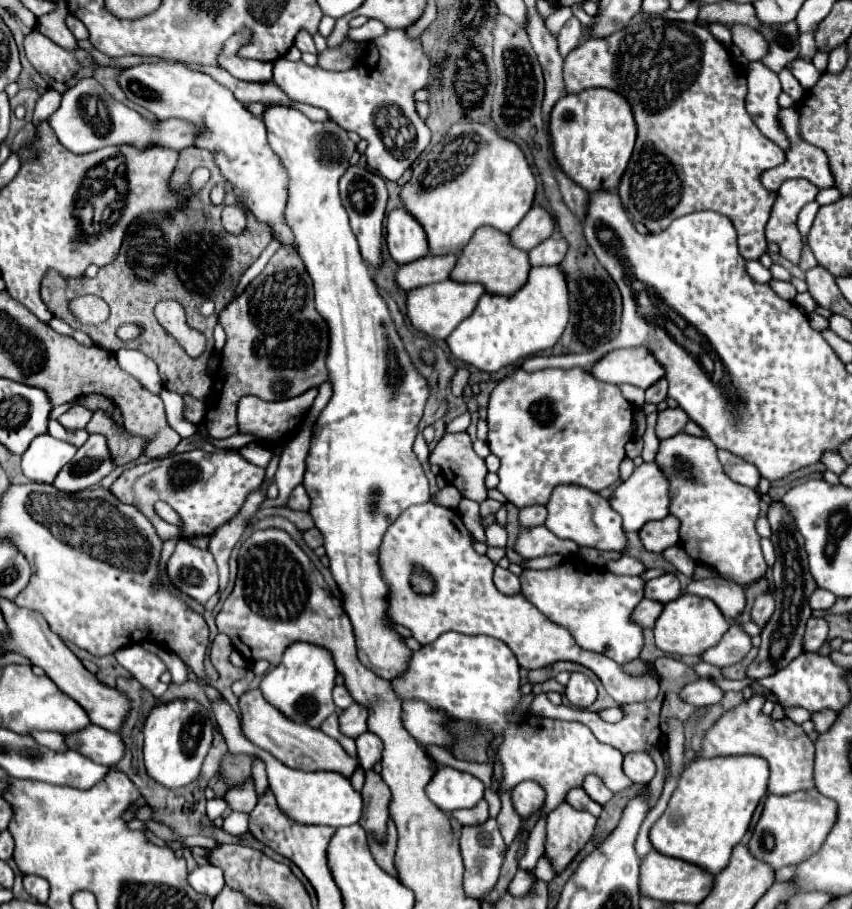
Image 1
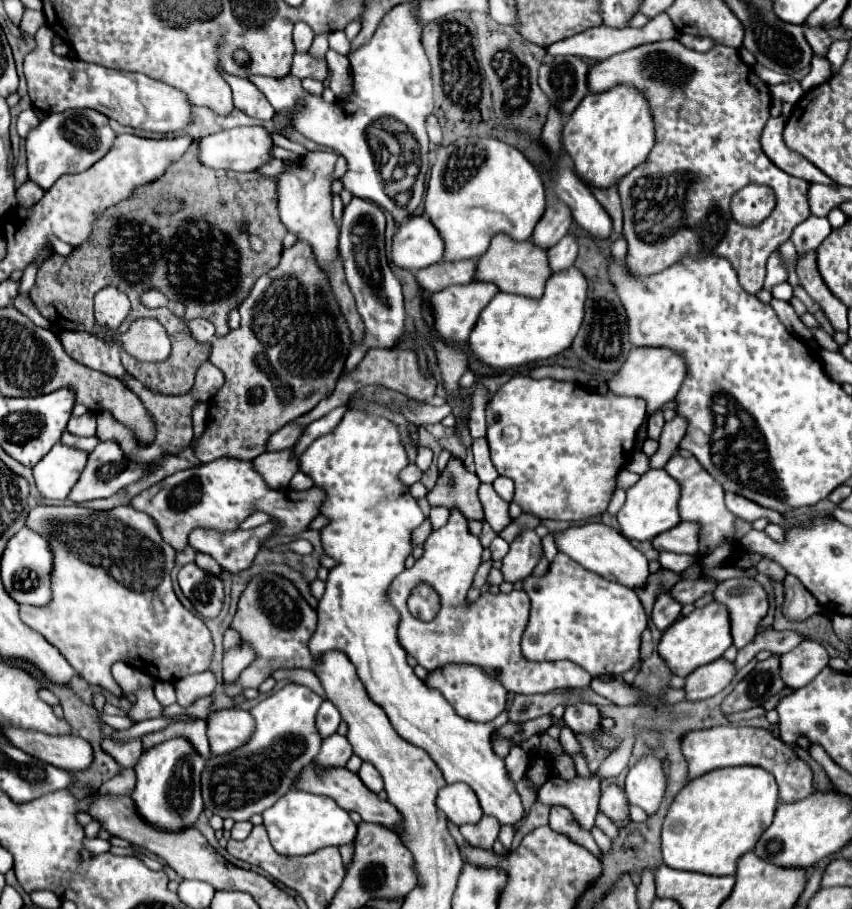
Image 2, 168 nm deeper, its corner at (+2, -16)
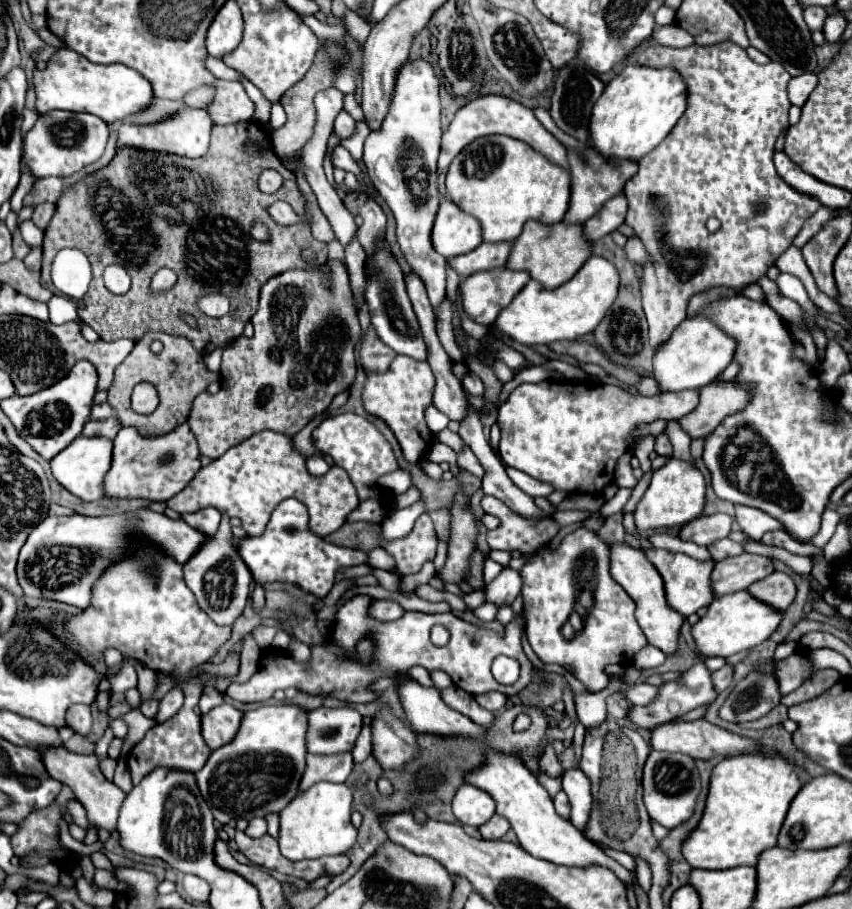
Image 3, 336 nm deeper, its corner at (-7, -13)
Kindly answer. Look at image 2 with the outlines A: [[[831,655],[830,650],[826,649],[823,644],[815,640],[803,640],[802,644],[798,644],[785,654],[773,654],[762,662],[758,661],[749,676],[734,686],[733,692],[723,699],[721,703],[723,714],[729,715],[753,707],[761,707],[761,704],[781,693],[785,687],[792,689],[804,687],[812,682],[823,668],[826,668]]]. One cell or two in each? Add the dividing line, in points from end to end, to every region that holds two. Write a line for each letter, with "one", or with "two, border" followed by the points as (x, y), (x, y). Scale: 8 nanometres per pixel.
A: two, border (780, 655), (780, 676), (786, 686)

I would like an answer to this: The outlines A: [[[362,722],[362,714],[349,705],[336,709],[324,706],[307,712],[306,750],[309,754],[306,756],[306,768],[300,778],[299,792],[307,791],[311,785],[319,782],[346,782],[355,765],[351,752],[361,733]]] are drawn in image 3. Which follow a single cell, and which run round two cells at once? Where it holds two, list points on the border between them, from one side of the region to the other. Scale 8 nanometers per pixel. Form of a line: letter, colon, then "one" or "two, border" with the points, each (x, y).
A: two, border (350, 752), (335, 753), (333, 755), (309, 754)

